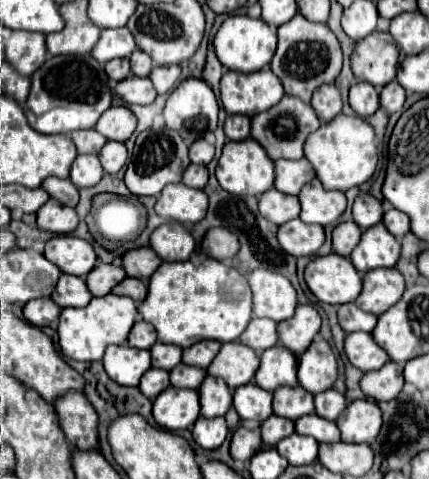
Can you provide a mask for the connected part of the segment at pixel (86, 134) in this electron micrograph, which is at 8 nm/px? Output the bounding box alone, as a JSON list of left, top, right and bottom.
[68,128,106,156]

